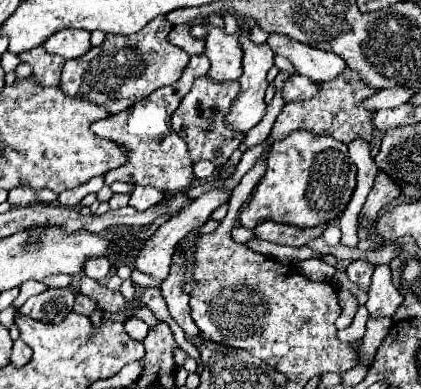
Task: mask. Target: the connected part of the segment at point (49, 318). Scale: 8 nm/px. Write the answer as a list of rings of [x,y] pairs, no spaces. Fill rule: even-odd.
[[[48,288],[46,292],[28,298],[18,312],[44,324],[58,324],[72,312],[72,304],[74,294],[70,288]]]

